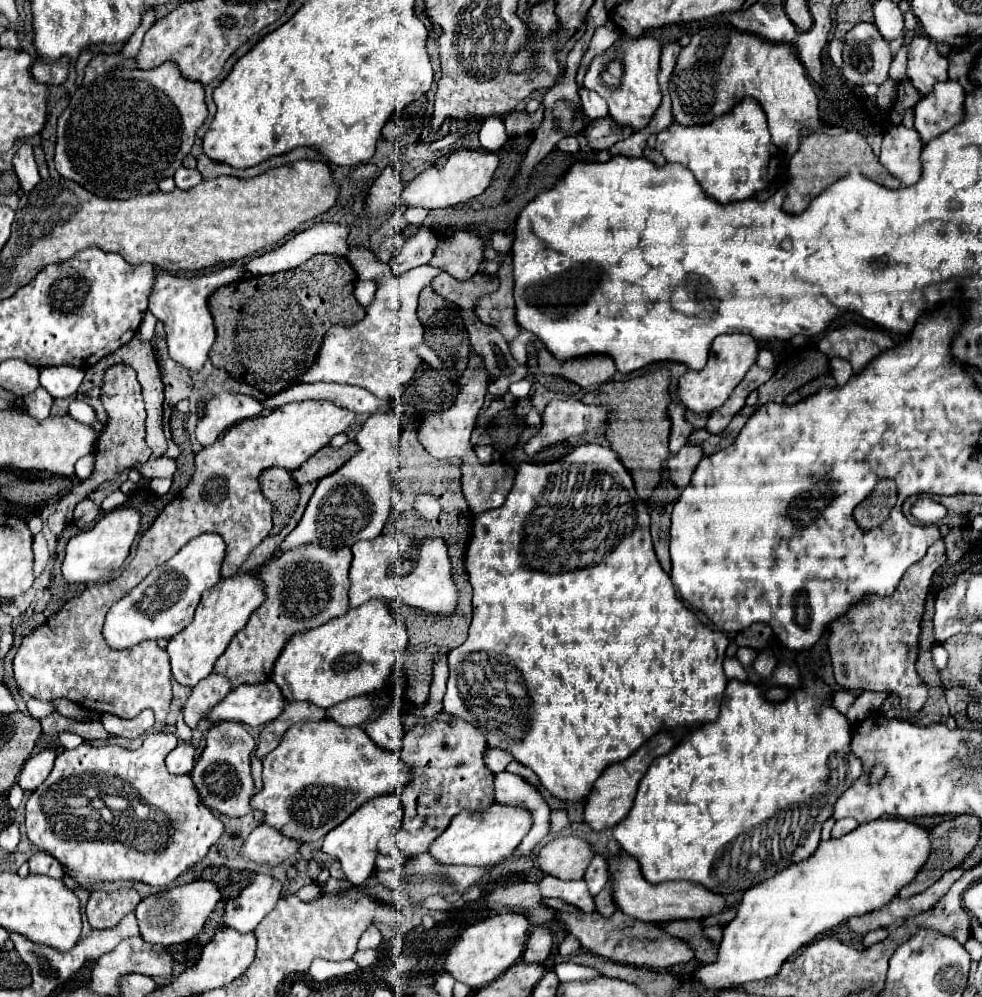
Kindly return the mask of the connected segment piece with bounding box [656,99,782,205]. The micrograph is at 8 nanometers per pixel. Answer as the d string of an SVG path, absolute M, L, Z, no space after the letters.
M744 99L710 125L684 127L672 123L658 133L656 151L660 151L668 163L688 167L702 191L722 205L750 199L772 185L782 159L780 149L770 141L766 113L754 99Z

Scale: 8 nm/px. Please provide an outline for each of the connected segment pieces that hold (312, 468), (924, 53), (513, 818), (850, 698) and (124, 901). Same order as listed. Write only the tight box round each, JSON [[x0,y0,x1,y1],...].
[[292,441,358,485],[908,33,948,95],[428,803,532,865],[834,691,856,715],[86,889,140,929]]

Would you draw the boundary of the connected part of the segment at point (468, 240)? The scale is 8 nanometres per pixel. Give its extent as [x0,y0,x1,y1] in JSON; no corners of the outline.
[430,233,484,281]

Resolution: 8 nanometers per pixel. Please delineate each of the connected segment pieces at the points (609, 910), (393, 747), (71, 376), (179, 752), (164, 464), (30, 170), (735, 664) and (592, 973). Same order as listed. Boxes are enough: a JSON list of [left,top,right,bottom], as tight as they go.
[[594,883,616,917],[366,705,406,754],[40,365,84,397],[166,743,196,775],[136,457,176,479],[14,143,40,193],[724,657,748,681],[554,961,598,981]]

